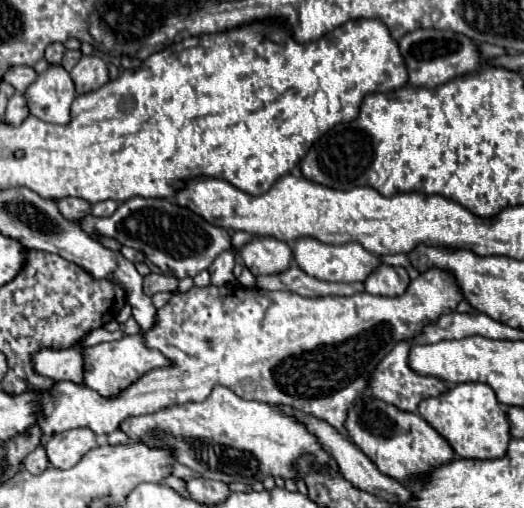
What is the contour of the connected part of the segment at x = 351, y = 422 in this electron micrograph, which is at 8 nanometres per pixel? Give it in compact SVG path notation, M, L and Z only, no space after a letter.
M371 395L355 399L355 403L349 407L345 417L345 433L383 475L395 481L429 473L455 457L451 445L421 415L401 411L391 403L373 399Z

